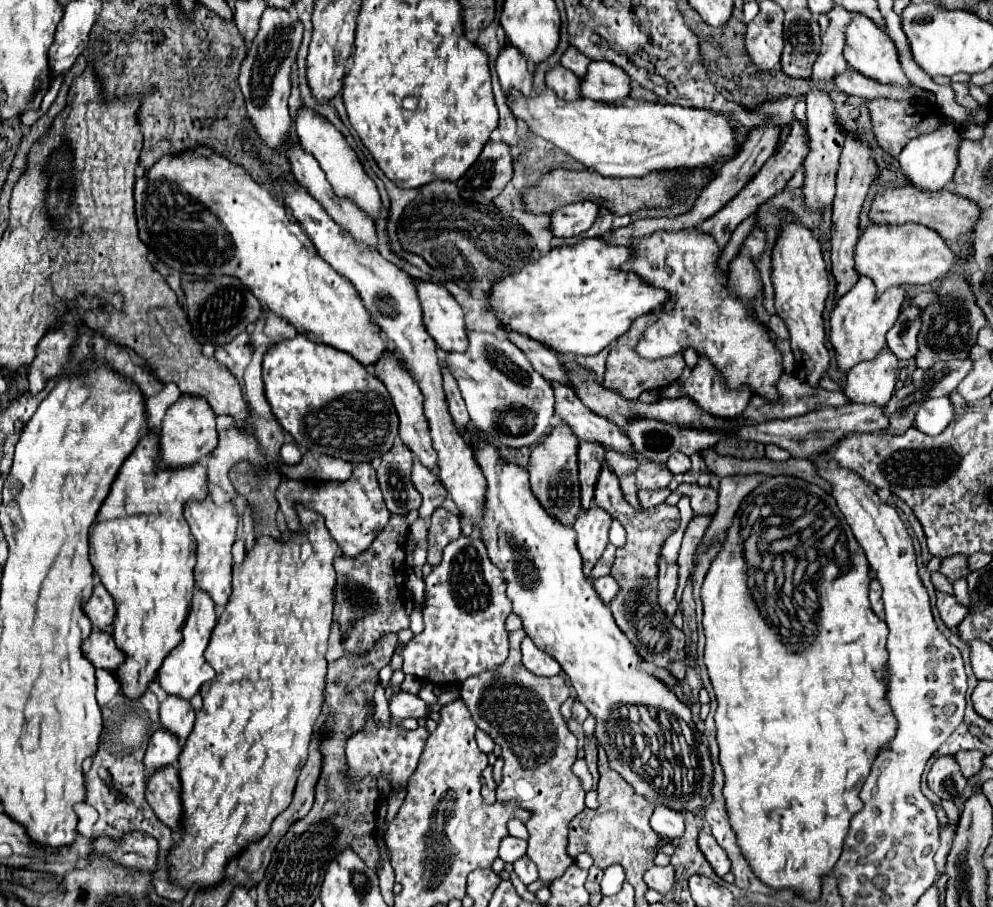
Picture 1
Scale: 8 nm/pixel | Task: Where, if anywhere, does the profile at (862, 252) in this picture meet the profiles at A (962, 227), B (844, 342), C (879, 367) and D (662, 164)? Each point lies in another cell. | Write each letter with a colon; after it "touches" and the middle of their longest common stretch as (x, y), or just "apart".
A: touches (925, 226)
B: touches (875, 285)
C: apart
D: apart

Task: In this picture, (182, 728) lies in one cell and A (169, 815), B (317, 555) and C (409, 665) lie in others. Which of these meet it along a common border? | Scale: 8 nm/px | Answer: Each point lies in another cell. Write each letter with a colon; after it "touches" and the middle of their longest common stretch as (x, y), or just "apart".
A: apart
B: touches (191, 729)
C: apart

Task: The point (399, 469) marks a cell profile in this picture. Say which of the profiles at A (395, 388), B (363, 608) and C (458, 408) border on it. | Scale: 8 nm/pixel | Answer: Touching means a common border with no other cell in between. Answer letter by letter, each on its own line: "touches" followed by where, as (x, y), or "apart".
A: touches (408, 448)
B: touches (399, 514)
C: apart

